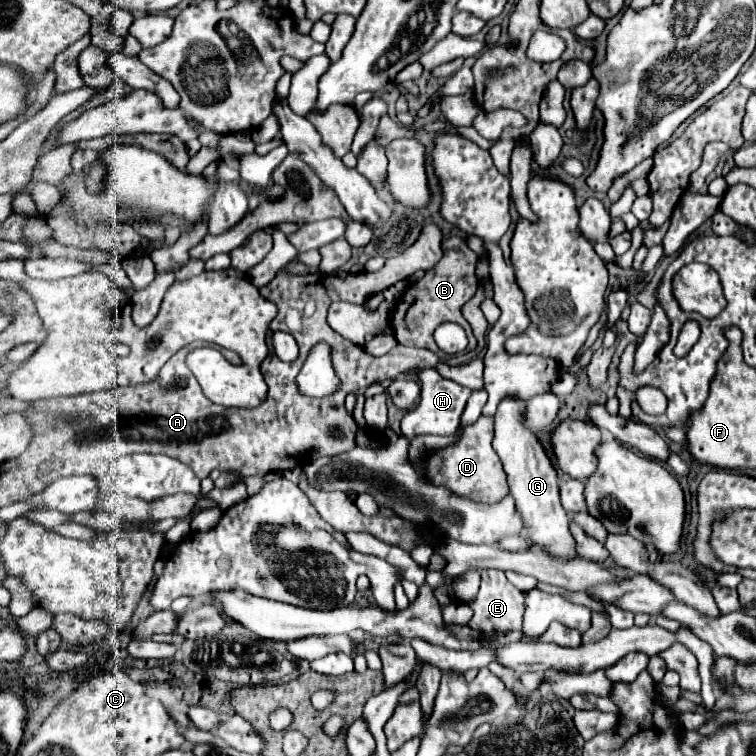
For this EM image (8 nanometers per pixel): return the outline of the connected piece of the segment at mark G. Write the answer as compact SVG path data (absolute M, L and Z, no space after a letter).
M504 398L498 416L494 416L494 440L492 448L500 456L504 464L504 472L508 474L510 494L518 504L518 512L526 520L526 532L532 540L536 540L544 552L552 552L552 556L576 556L574 552L574 538L570 534L570 518L568 512L560 504L560 488L558 488L558 474L552 466L552 460L540 442L540 438L528 430L524 424L524 410L526 404L518 398Z

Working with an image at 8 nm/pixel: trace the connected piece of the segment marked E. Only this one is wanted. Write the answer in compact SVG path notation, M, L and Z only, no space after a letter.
M482 570L482 584L480 584L480 592L476 596L476 600L470 604L470 608L474 610L474 616L470 620L470 626L478 632L482 632L482 636L496 636L502 632L510 632L510 630L522 630L522 614L524 614L524 592L520 592L516 586L512 586L506 576L504 570Z

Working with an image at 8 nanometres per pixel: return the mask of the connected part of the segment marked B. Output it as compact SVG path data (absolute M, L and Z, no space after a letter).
M448 238L442 242L442 260L426 272L426 276L420 282L414 282L404 296L398 300L394 316L392 316L392 326L394 326L394 334L398 338L400 344L404 346L414 346L414 348L428 348L432 352L438 354L436 342L432 338L432 332L436 330L436 326L440 326L442 322L456 322L460 324L466 334L468 334L468 348L466 350L474 350L476 348L476 338L472 334L470 324L466 322L466 318L462 316L462 306L476 294L478 290L478 278L476 278L476 262L478 262L478 254L472 252L466 244L466 238Z

